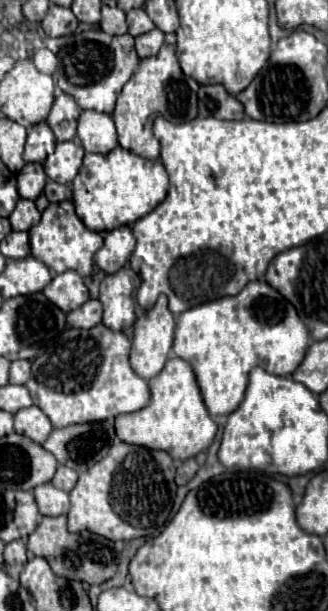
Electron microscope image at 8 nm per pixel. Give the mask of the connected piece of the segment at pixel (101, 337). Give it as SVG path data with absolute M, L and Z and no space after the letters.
M104 324L90 330L64 328L56 342L32 358L32 376L26 384L34 404L50 418L54 428L114 418L136 412L150 400L148 382L128 362L130 340Z

